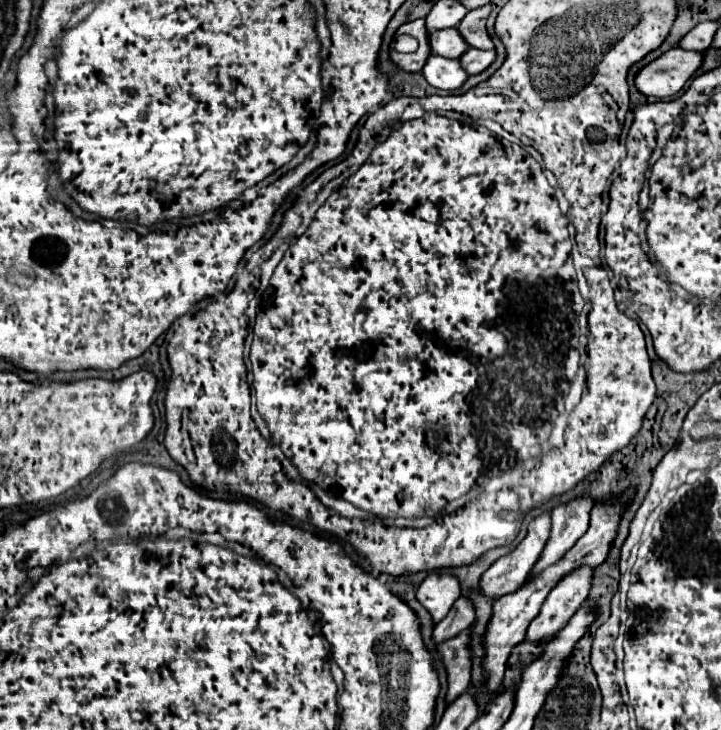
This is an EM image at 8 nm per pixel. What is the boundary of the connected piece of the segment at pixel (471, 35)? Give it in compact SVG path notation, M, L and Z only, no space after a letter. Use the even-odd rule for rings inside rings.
M489 5L477 7L477 9L469 11L469 15L465 15L461 19L461 23L457 25L457 31L461 31L461 35L469 47L493 49L493 43L485 31L485 19L487 19L489 11L491 11Z

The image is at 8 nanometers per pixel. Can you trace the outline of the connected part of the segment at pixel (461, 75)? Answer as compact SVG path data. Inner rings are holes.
M429 55L421 73L431 87L445 89L445 91L459 89L467 79L467 73L461 71L461 65L455 59L445 59L437 55Z

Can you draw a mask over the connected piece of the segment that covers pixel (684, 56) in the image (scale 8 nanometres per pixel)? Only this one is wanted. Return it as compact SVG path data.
M669 49L635 75L635 87L657 99L673 97L701 65L703 53Z

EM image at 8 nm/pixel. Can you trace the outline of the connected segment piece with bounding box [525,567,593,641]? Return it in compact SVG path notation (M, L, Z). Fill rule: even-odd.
M581 567L581 571L573 571L557 583L557 587L545 599L541 613L531 621L525 639L527 641L541 641L545 637L553 637L569 623L575 615L577 607L585 601L589 593L589 575L593 573L591 567Z

